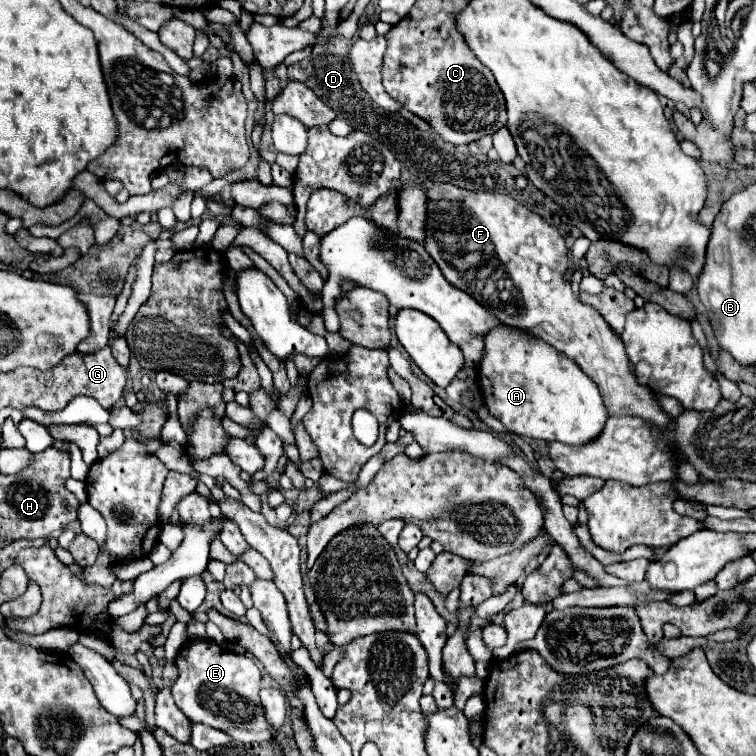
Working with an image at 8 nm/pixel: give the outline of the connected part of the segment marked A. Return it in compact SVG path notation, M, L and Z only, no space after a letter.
M500 324L484 336L484 352L478 364L476 382L488 412L510 432L546 442L586 444L594 440L608 418L598 386L580 366L562 356L542 338Z

